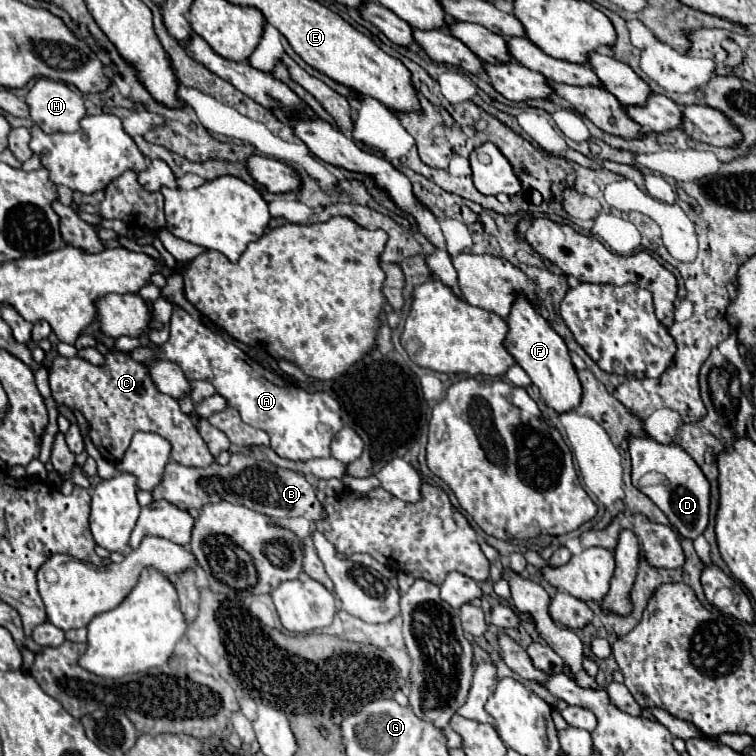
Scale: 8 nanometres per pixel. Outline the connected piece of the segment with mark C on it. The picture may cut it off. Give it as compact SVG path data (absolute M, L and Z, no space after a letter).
M96 343L96 347L104 355L104 365L58 355L50 367L50 389L58 405L76 407L84 413L92 427L92 443L106 461L118 463L124 457L132 435L136 431L150 431L172 443L174 461L188 467L206 467L214 463L214 457L192 419L180 411L174 397L164 395L154 387L148 369L142 363L130 359L130 355L108 349L104 343Z

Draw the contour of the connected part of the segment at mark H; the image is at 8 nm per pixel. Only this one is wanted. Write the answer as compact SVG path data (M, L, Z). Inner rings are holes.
M38 79L26 95L30 119L46 133L74 133L86 115L84 99L66 83Z

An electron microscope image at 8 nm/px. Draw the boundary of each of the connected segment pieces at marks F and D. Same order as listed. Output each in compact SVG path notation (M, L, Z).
M522 295L514 301L510 319L506 319L506 323L510 331L506 335L504 345L516 359L516 363L528 373L532 383L540 389L540 397L544 399L544 403L558 415L576 409L582 401L582 385L562 337L550 327L550 323L542 315L534 311L532 303Z
M650 437L646 439L630 439L630 457L632 457L632 483L640 481L642 475L650 471L658 471L668 477L670 485L652 489L646 493L670 519L670 525L686 539L700 537L708 527L708 511L710 511L710 483L702 475L696 461L678 445L662 445Z

